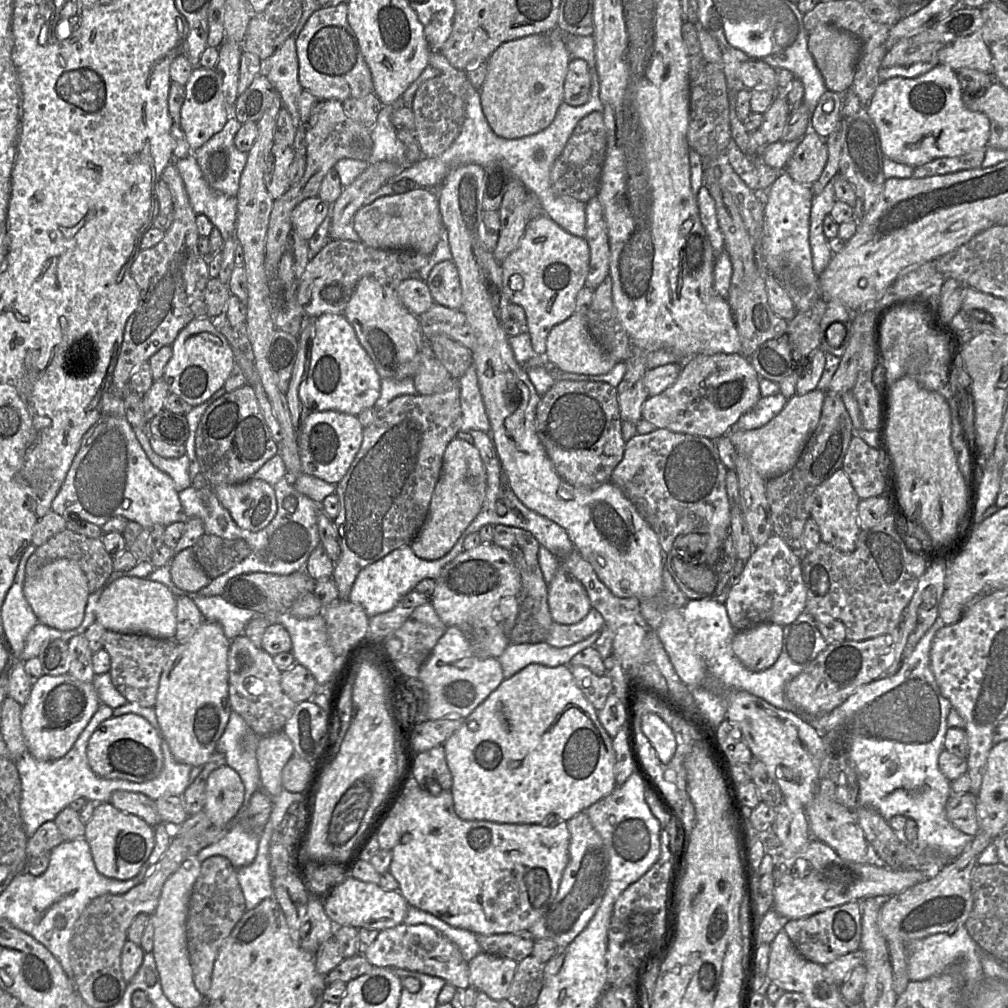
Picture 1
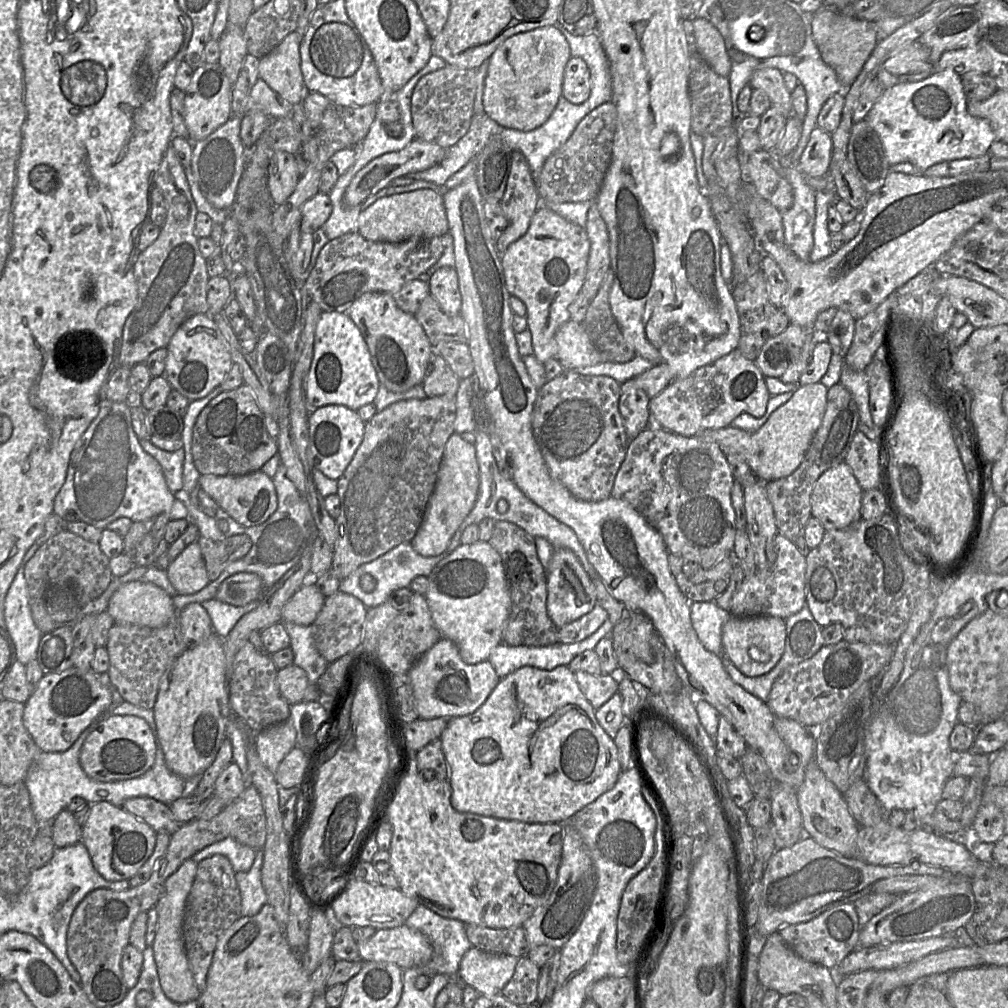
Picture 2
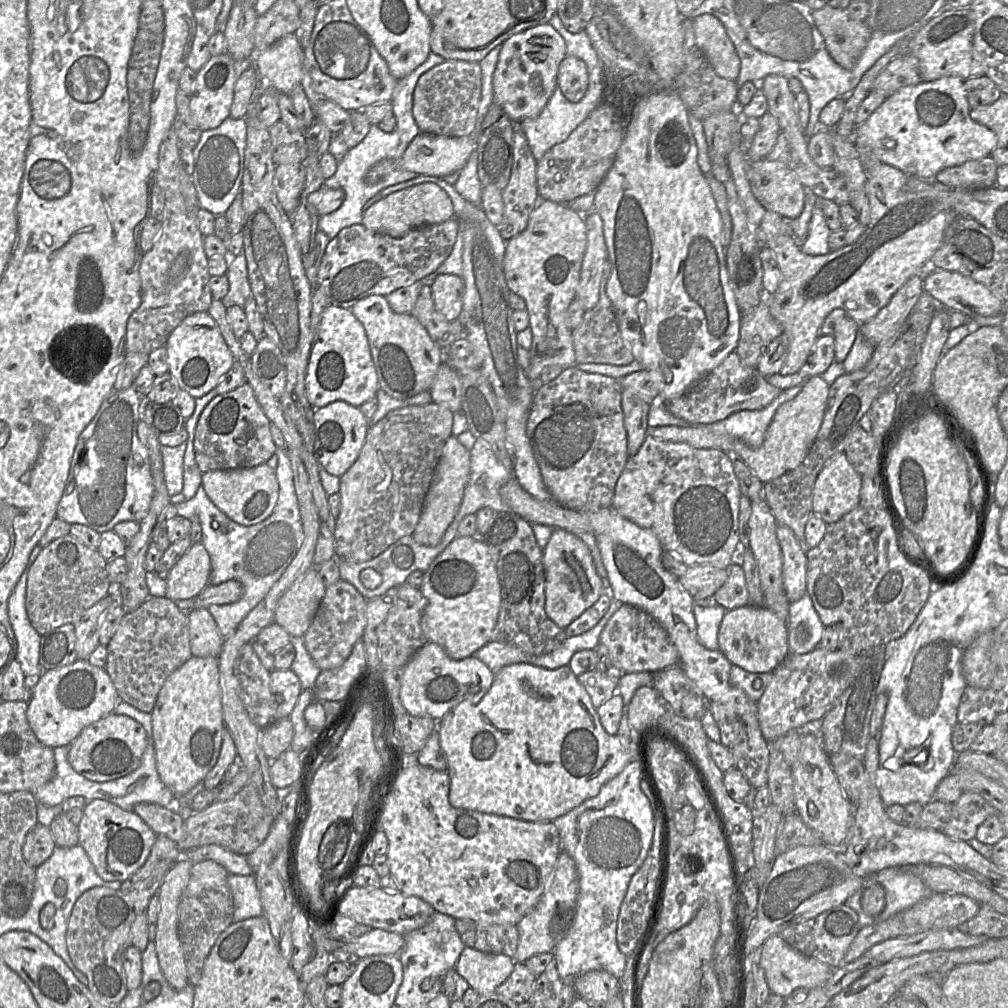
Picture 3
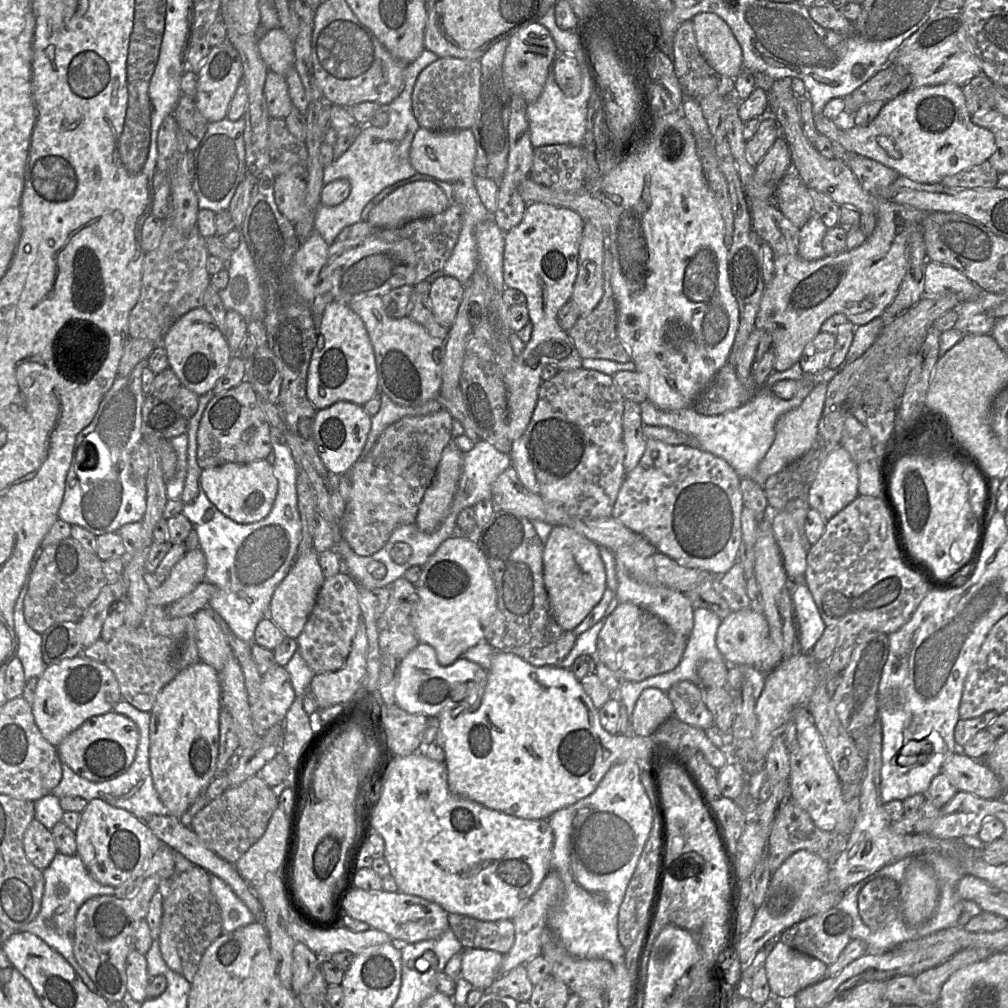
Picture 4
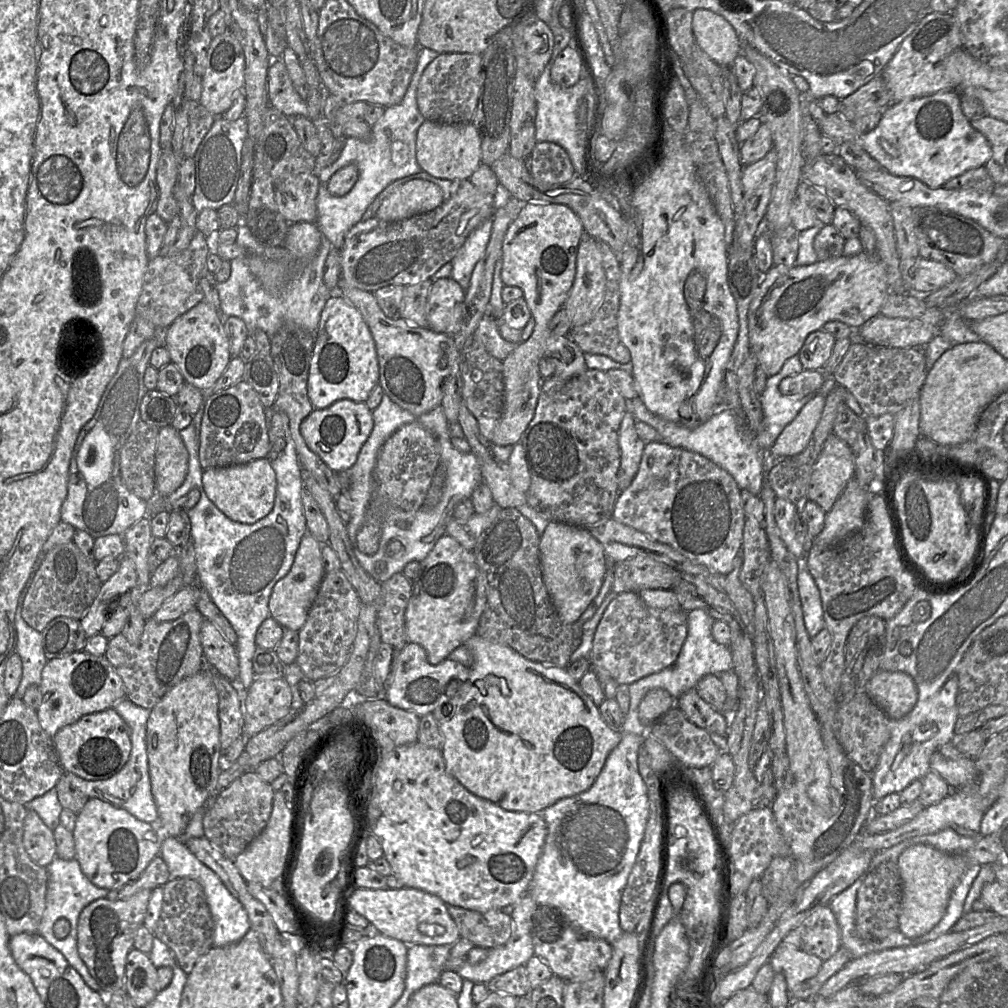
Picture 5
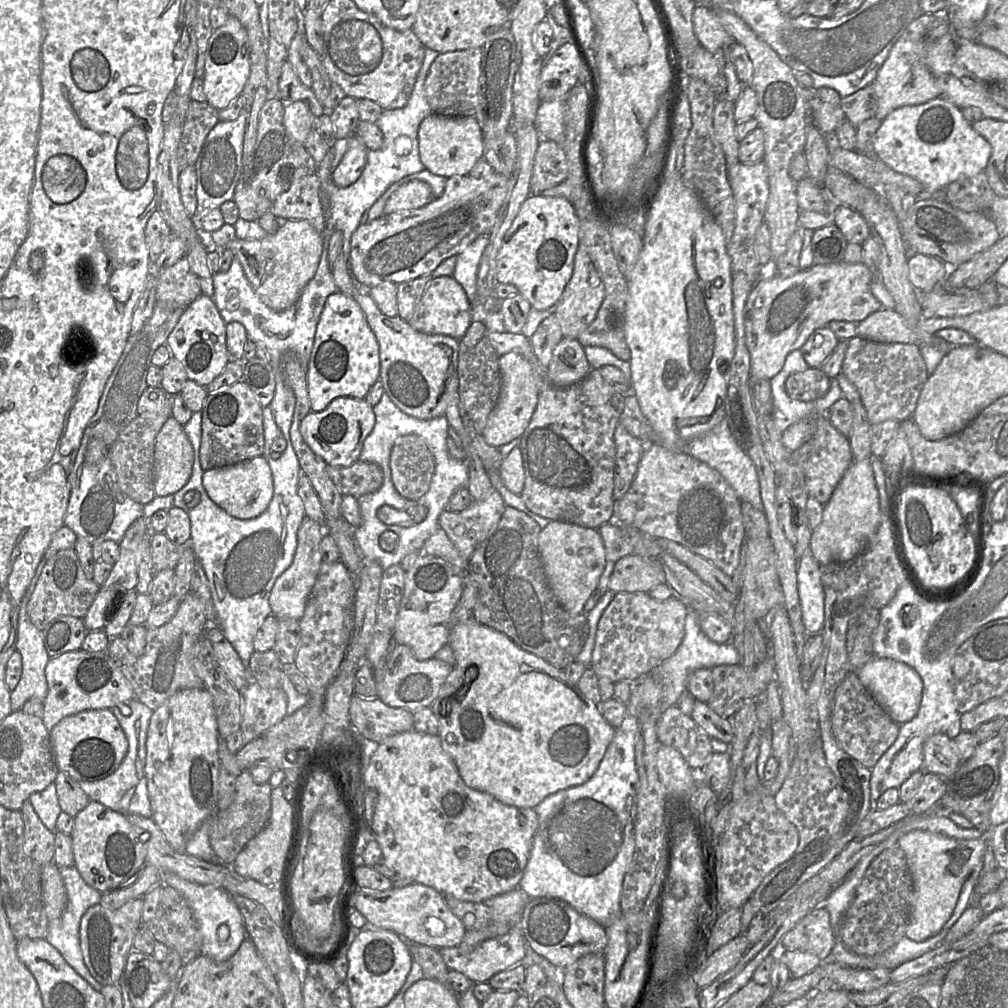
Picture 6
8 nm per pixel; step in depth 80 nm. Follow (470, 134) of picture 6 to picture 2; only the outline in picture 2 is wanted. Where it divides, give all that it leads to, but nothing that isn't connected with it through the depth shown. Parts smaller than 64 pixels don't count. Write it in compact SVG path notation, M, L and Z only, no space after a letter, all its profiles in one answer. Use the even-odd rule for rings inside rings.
M414 138L404 149L383 154L365 165L352 179L344 193L344 202L354 207L362 204L369 196L389 187L392 180L409 173L424 171L441 162L446 155L446 148L437 144Z

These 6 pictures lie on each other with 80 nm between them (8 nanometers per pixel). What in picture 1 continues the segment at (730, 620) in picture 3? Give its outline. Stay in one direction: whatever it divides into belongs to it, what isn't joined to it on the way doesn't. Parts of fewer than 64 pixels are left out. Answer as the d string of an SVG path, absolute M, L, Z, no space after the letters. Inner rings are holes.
M762 623L750 629L736 631L732 649L747 669L763 671L778 660L782 651L783 635L783 626Z

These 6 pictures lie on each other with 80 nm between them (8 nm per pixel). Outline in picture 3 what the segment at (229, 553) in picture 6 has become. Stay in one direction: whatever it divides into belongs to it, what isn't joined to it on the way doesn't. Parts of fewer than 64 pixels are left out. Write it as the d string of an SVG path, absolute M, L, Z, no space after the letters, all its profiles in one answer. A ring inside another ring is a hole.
M277 447L278 463L275 469L279 484L277 503L271 515L251 526L238 524L228 518L208 497L200 485L189 500L175 504L177 515L191 519L196 516L202 529L200 543L210 557L211 585L237 580L243 586L243 595L235 603L210 605L207 610L215 620L222 637L231 636L248 613L264 599L296 556L304 539L298 499L296 496L291 462L286 448Z

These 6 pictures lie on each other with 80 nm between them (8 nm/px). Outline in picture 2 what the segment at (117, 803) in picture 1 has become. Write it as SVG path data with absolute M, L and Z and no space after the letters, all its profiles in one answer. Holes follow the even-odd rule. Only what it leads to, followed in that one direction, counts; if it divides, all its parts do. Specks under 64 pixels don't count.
M133 797L123 802L122 808L148 824L155 832L166 831L172 835L179 824L169 806L149 797Z

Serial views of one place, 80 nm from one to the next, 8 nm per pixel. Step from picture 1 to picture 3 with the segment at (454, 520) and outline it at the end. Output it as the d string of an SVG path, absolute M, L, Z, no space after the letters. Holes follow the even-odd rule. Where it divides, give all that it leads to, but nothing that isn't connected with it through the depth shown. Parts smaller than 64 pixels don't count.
M451 435L442 448L441 457L424 500L419 522L412 534L418 544L428 547L439 544L460 507L469 476L470 451L458 441L456 436Z

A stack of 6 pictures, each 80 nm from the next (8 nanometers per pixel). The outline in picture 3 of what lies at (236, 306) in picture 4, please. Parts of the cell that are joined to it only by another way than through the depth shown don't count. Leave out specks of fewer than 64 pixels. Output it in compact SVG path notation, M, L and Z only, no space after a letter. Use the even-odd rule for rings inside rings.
M244 247L240 254L235 257L229 257L226 275L229 281L229 290L221 301L226 307L238 305L243 308L247 299L253 296L248 280Z

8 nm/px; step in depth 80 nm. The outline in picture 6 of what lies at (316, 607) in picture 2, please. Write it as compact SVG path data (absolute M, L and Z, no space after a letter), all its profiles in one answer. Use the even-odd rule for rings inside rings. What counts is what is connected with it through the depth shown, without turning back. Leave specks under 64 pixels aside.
M308 517L304 518L297 534L298 543L293 562L290 567L277 578L270 593L269 604L272 615L277 619L290 618L299 621L302 618L322 564L320 543L324 534L324 525Z

